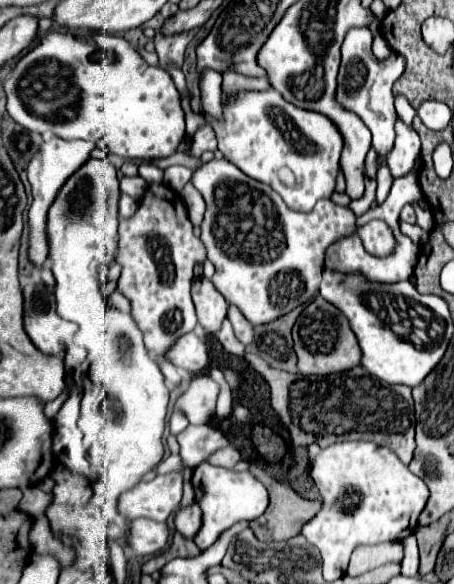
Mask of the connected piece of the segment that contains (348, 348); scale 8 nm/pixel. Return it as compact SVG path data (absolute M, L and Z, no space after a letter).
M316 297L300 315L296 329L292 329L294 337L294 349L298 355L298 371L302 375L330 375L348 371L360 365L362 351L358 345L358 339L354 337L354 331L350 329L348 319L340 309L336 309L332 303L328 303L322 297Z

